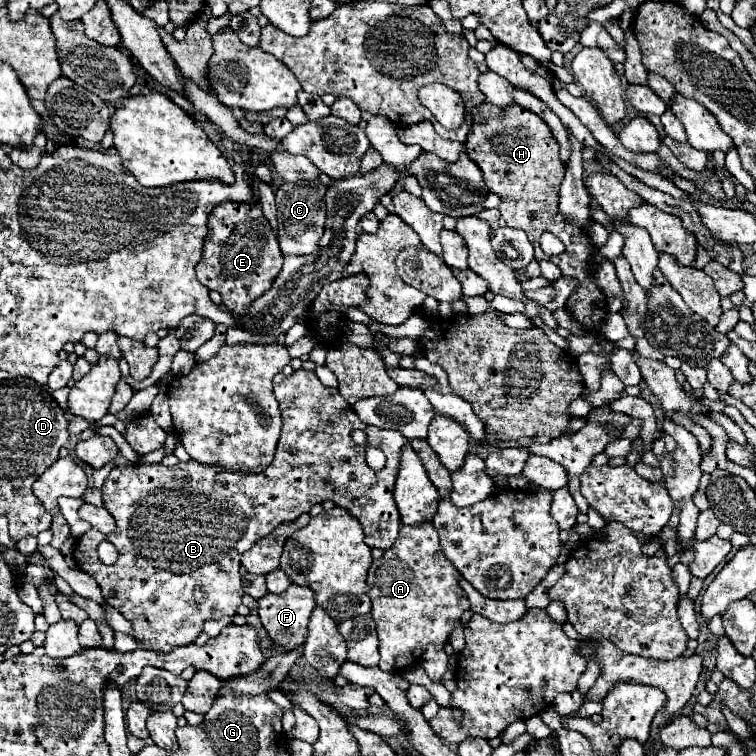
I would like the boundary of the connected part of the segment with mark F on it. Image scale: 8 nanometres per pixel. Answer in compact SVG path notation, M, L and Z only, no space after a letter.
M288 586L282 594L266 594L258 600L258 616L268 636L284 646L294 650L304 644L308 632L308 618L314 610L314 594L306 586Z

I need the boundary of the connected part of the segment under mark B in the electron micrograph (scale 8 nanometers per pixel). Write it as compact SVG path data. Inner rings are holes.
M296 370L292 372L290 376L286 374L278 374L274 378L274 396L276 400L280 402L280 410L282 410L282 434L280 434L280 442L278 442L278 450L276 450L276 456L274 456L274 462L262 472L262 474L244 474L244 472L228 472L228 470L216 470L216 466L200 466L198 462L178 462L174 468L168 468L164 464L136 464L136 466L114 466L108 480L104 482L102 486L102 500L104 500L104 508L114 516L116 520L116 530L112 534L106 536L108 542L112 542L118 550L118 560L116 564L112 566L106 566L102 564L102 560L98 558L98 544L104 540L102 534L84 534L80 540L76 540L74 544L74 550L72 550L72 558L76 560L78 568L86 574L90 574L100 590L102 590L102 596L104 600L114 606L126 620L132 622L132 638L138 642L138 648L140 650L152 650L152 652L162 652L162 654L168 654L170 650L178 648L178 646L188 646L192 644L200 632L202 632L202 624L206 620L220 620L222 616L234 616L236 614L236 608L242 604L242 586L240 586L240 556L250 550L260 538L268 536L274 528L278 528L280 524L288 524L288 522L294 522L298 518L298 514L304 514L308 512L314 504L320 504L324 500L332 500L336 506L348 510L362 526L362 532L364 532L364 542L370 546L370 548L380 548L380 550L388 550L392 548L392 544L396 542L398 538L398 530L400 530L400 516L398 516L398 510L396 510L396 502L392 502L392 490L394 490L394 482L398 478L398 470L400 470L400 452L402 448L408 444L408 438L404 438L400 432L396 430L380 430L376 426L364 426L364 422L360 422L360 418L356 418L356 414L352 414L352 406L348 402L344 402L342 394L336 390L336 388L328 388L324 386L318 376L312 372L312 370ZM352 430L364 430L366 432L366 438L368 438L368 446L374 446L374 448L380 448L384 454L386 454L386 466L378 472L370 470L368 464L366 464L366 446L358 446L352 442L350 438L350 432Z

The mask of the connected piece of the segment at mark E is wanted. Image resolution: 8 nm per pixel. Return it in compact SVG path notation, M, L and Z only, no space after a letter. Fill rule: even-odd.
M228 202L212 210L208 216L208 238L204 242L204 254L196 266L196 276L206 288L220 292L228 312L244 316L250 304L270 290L280 268L282 252L260 206Z

